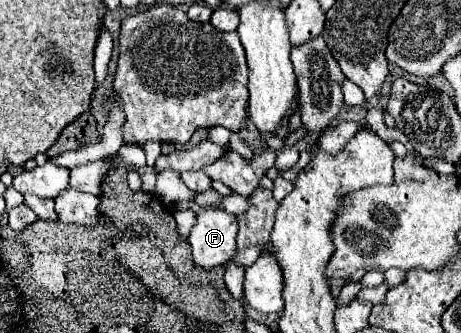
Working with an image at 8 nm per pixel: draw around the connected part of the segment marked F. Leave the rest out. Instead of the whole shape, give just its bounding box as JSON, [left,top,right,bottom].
[188,207,238,269]

